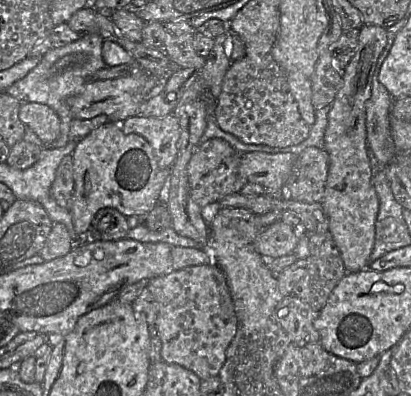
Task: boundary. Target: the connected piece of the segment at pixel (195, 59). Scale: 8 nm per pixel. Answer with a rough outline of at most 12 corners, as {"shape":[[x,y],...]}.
{"shape":[[188,21],[163,23],[163,50],[176,68],[201,70],[194,49],[198,29]]}

